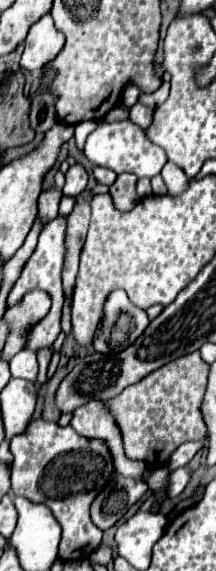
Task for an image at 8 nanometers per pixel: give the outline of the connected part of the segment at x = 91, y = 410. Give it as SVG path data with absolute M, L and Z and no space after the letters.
M90 401L74 411L74 417L70 425L86 439L100 439L110 451L112 463L120 475L124 473L134 473L138 479L148 479L150 469L146 467L146 473L138 473L138 465L134 461L128 461L124 457L124 447L122 447L122 433L120 427L114 419L114 415L108 411L104 401Z

